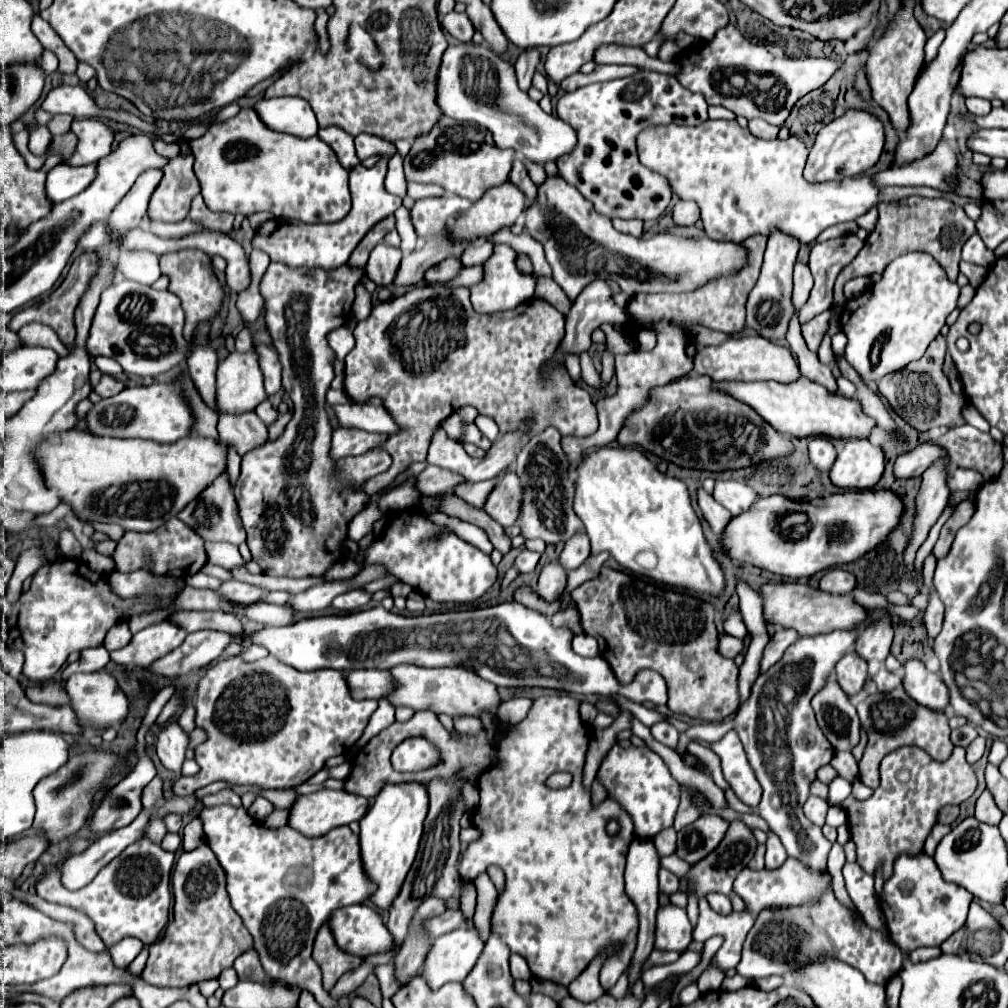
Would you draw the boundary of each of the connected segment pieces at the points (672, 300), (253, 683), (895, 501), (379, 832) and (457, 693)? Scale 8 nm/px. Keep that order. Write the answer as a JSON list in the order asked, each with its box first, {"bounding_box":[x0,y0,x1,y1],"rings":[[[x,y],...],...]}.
[{"bounding_box":[562,236,766,469],"rings":[[[750,236],[744,244],[748,248],[748,264],[736,272],[736,276],[724,276],[724,280],[710,280],[710,284],[704,284],[704,288],[696,288],[696,292],[674,292],[674,294],[640,294],[634,296],[626,308],[628,312],[628,324],[626,334],[636,336],[640,330],[652,330],[658,338],[658,344],[652,352],[628,352],[616,356],[616,376],[618,376],[618,390],[612,398],[604,398],[596,402],[598,408],[598,420],[600,428],[586,438],[576,438],[576,436],[566,436],[562,438],[562,448],[568,454],[570,469],[576,469],[577,462],[586,452],[592,448],[604,448],[610,442],[616,440],[620,434],[620,428],[624,428],[626,416],[636,412],[636,408],[642,408],[648,404],[650,394],[654,388],[670,384],[672,380],[682,378],[684,374],[692,372],[692,360],[686,356],[686,346],[690,344],[692,330],[696,326],[706,326],[712,330],[720,332],[740,332],[744,328],[746,320],[746,298],[752,286],[758,280],[760,266],[762,266],[762,256],[766,248],[766,236]]]},{"bounding_box":[174,656,378,796],"rings":[[[232,656],[226,660],[216,662],[214,666],[210,666],[204,674],[204,678],[198,682],[198,690],[196,690],[196,700],[194,700],[194,708],[196,708],[196,726],[202,728],[206,732],[206,740],[202,744],[198,744],[194,748],[196,754],[196,762],[200,766],[200,772],[196,776],[182,776],[176,784],[174,784],[174,794],[176,796],[190,796],[194,790],[208,786],[216,780],[226,780],[232,784],[256,784],[262,788],[296,788],[302,782],[306,782],[308,778],[312,778],[318,770],[324,768],[326,760],[338,754],[344,754],[364,732],[368,718],[372,716],[372,712],[378,708],[376,700],[354,700],[352,696],[348,696],[348,684],[344,684],[344,674],[340,670],[312,670],[312,672],[298,672],[296,668],[276,660],[274,656],[266,656],[262,660],[256,662],[244,662],[240,656]]]},{"bounding_box":[724,490,904,578],"rings":[[[862,490],[862,492],[842,492],[812,502],[790,500],[786,496],[768,496],[760,498],[748,512],[734,516],[726,526],[724,548],[730,558],[748,562],[772,574],[788,578],[810,578],[816,572],[828,570],[832,566],[844,566],[860,560],[864,554],[876,550],[882,542],[888,540],[888,532],[904,516],[904,502],[892,490]]]},{"bounding_box":[360,782,428,908],"rings":[[[398,782],[384,784],[376,796],[374,806],[360,820],[360,848],[362,864],[366,874],[378,884],[378,890],[372,894],[372,902],[380,908],[388,908],[416,858],[424,816],[428,814],[428,792],[420,782]]]},{"bounding_box":[388,664,502,718],"rings":[[[402,664],[390,670],[398,682],[398,688],[388,696],[388,700],[398,706],[410,706],[414,710],[432,710],[434,714],[446,714],[450,718],[456,716],[474,716],[480,718],[484,712],[496,716],[502,700],[494,684],[482,680],[474,672],[466,668],[418,668]]]}]

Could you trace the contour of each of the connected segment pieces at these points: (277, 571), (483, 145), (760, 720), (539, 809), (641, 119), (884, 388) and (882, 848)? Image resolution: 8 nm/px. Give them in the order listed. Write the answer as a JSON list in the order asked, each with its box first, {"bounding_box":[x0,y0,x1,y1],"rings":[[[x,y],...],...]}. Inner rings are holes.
[{"bounding_box":[234,262,392,576],"rings":[[[272,262],[262,278],[260,292],[266,300],[266,324],[268,332],[274,340],[274,346],[282,364],[282,388],[294,400],[292,420],[286,424],[284,432],[276,440],[266,440],[260,448],[254,448],[246,456],[242,456],[242,472],[234,488],[236,502],[240,506],[240,518],[244,530],[248,534],[248,548],[252,552],[254,562],[258,562],[266,574],[270,576],[322,576],[330,564],[344,556],[342,540],[348,534],[348,522],[366,506],[368,496],[364,492],[348,490],[350,484],[362,484],[364,480],[386,472],[392,464],[392,458],[374,450],[360,456],[348,456],[338,462],[332,462],[328,456],[332,426],[326,414],[326,390],[334,380],[332,358],[334,352],[326,342],[326,334],[342,324],[346,324],[350,316],[350,308],[354,302],[354,286],[364,276],[364,268],[342,264],[340,268],[324,270],[324,268],[288,268],[286,264]]]},{"bounding_box":[404,118,516,200],"rings":[[[442,118],[430,134],[420,136],[412,142],[408,156],[404,158],[406,180],[422,184],[438,184],[450,194],[458,194],[468,200],[478,200],[488,188],[508,182],[516,152],[500,150],[492,134],[472,122],[460,122]]]},{"bounding_box":[676,630,856,872],"rings":[[[844,630],[798,638],[784,652],[780,662],[758,676],[752,686],[750,700],[738,708],[732,722],[705,722],[692,726],[680,734],[676,746],[676,752],[684,754],[692,740],[714,742],[732,729],[738,730],[748,754],[748,762],[764,790],[758,814],[768,822],[770,830],[780,836],[786,854],[800,860],[814,872],[826,872],[826,860],[832,844],[822,834],[822,828],[814,826],[804,816],[802,806],[810,796],[810,786],[816,780],[816,772],[834,758],[834,748],[828,744],[826,736],[822,736],[810,700],[834,674],[834,664],[846,654],[846,650],[854,650],[854,640],[856,632]]]},{"bounding_box":[458,694,638,990],"rings":[[[562,694],[562,696],[540,696],[538,700],[534,700],[534,706],[530,708],[528,716],[516,726],[514,732],[508,732],[500,746],[498,746],[498,756],[500,756],[500,764],[488,768],[486,772],[482,772],[480,776],[480,804],[478,804],[478,810],[474,814],[474,826],[478,826],[482,830],[482,838],[472,842],[460,856],[460,862],[458,862],[458,872],[462,874],[462,880],[474,880],[478,876],[478,872],[484,872],[490,864],[498,864],[504,874],[506,874],[506,890],[498,896],[498,904],[496,904],[496,910],[494,910],[494,916],[492,916],[492,928],[502,936],[502,940],[508,944],[508,948],[520,956],[526,958],[528,966],[530,966],[530,972],[532,976],[536,978],[542,978],[542,980],[550,980],[550,982],[556,982],[556,984],[562,984],[562,986],[568,986],[576,976],[580,976],[580,972],[588,966],[588,962],[598,954],[600,948],[604,948],[606,944],[610,942],[624,942],[622,946],[622,952],[618,956],[612,956],[604,962],[602,970],[600,970],[600,984],[610,990],[620,974],[628,968],[630,960],[632,960],[632,954],[636,950],[636,938],[638,938],[638,912],[636,912],[636,906],[632,904],[632,900],[626,896],[624,892],[624,856],[626,856],[626,850],[628,850],[628,844],[632,840],[632,820],[630,816],[614,802],[614,800],[604,800],[600,806],[592,806],[590,802],[590,792],[582,788],[582,768],[584,768],[584,756],[586,756],[586,750],[588,750],[588,728],[586,724],[582,722],[580,718],[580,700],[568,696],[568,694]],[[552,772],[570,772],[572,774],[572,784],[568,788],[560,788],[560,790],[550,790],[544,786],[544,780],[552,774]],[[612,820],[618,820],[620,824],[620,832],[618,834],[608,834],[606,832],[606,824]]]},{"bounding_box":[556,70,708,220],"rings":[[[640,70],[630,78],[602,84],[588,84],[576,92],[562,94],[556,104],[558,118],[570,124],[578,134],[576,150],[556,160],[560,176],[594,204],[608,218],[640,218],[654,220],[670,204],[672,190],[666,176],[644,168],[638,160],[636,138],[650,126],[684,124],[696,126],[708,120],[708,104],[704,96],[688,92],[670,74]]]},{"bounding_box":[878,352,966,432],"rings":[[[928,352],[928,354],[924,354],[922,360],[912,362],[902,370],[884,376],[878,382],[878,392],[888,400],[892,410],[904,422],[908,422],[912,428],[916,428],[920,432],[926,432],[936,426],[948,426],[950,422],[956,426],[964,424],[964,420],[960,416],[960,408],[964,406],[966,400],[962,394],[952,392],[950,382],[942,372],[942,362],[938,356],[934,356],[934,352]]]},{"bounding_box":[842,746,968,876],"rings":[[[906,746],[884,756],[880,764],[880,786],[874,796],[858,802],[852,796],[842,804],[848,814],[848,828],[852,840],[858,848],[858,864],[874,874],[874,868],[882,862],[884,876],[892,872],[892,864],[900,852],[916,854],[922,850],[926,836],[936,824],[938,808],[946,804],[956,804],[956,772],[968,772],[966,750],[954,748],[946,762],[932,760],[924,750],[916,746]],[[900,770],[908,772],[908,778],[900,778]]]}]

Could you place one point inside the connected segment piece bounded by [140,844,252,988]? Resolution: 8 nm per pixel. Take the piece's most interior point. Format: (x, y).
(206, 936)

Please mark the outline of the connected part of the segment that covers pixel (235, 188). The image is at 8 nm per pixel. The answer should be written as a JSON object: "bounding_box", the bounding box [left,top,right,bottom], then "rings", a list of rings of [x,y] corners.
{"bounding_box":[190,108,352,222],"rings":[[[242,108],[234,118],[212,124],[210,130],[196,140],[190,140],[190,150],[196,158],[194,172],[202,186],[204,202],[216,212],[242,212],[250,216],[252,212],[268,210],[276,218],[294,218],[302,222],[338,222],[352,208],[348,190],[348,170],[340,164],[336,152],[322,142],[318,136],[298,138],[292,134],[280,134],[262,124],[252,108]]]}

